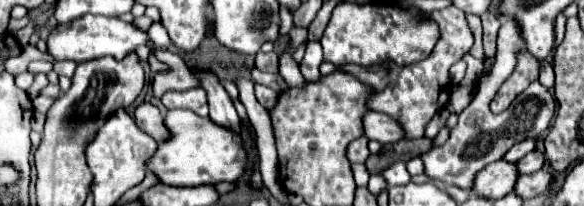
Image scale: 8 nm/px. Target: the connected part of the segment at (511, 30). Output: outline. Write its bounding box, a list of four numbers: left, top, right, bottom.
[420,19,556,189]

